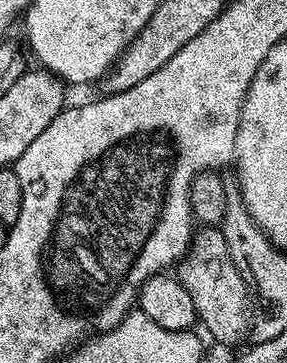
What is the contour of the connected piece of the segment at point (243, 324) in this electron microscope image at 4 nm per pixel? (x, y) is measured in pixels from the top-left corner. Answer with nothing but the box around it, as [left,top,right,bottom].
[179,225,254,346]

